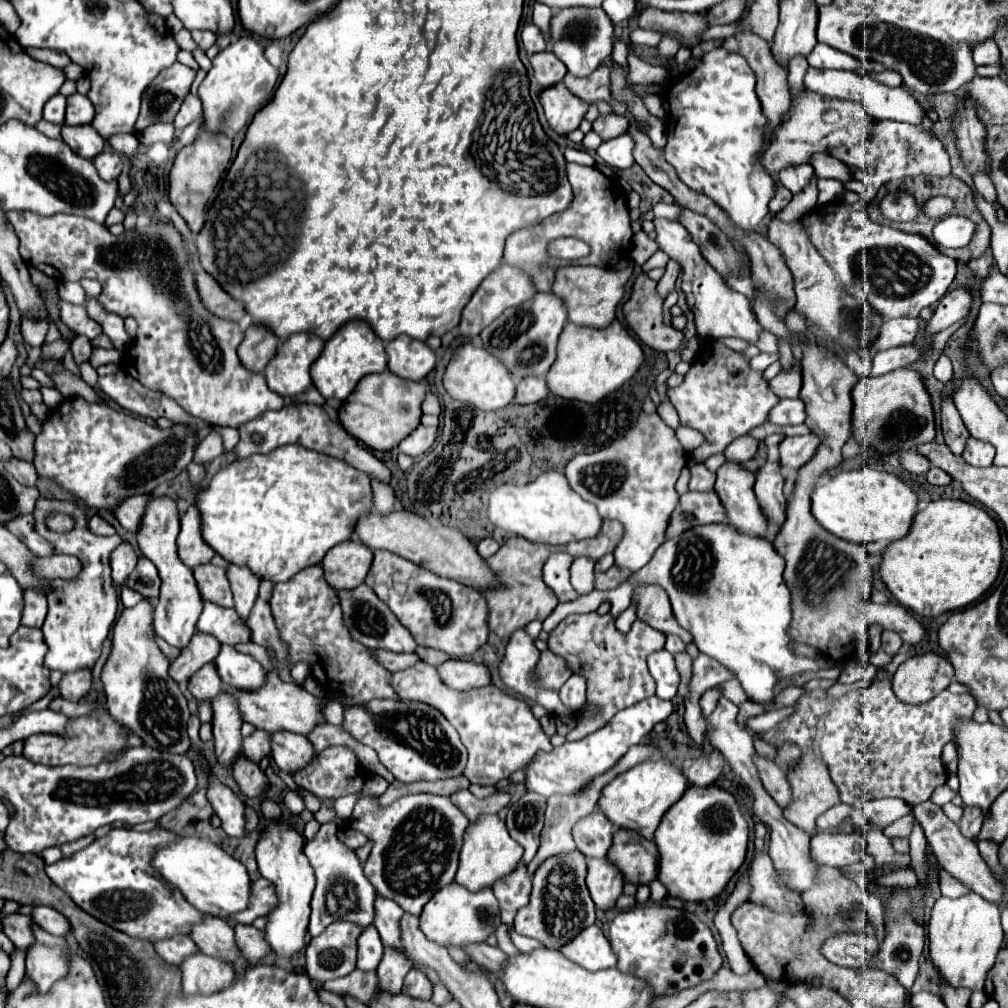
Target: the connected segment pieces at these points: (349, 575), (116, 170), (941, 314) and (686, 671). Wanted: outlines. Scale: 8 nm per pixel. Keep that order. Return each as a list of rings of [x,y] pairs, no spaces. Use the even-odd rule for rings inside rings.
[[[344,541],[332,547],[322,559],[326,581],[334,589],[354,589],[364,583],[374,553],[360,541]]]
[[[100,153],[92,159],[94,167],[98,169],[98,175],[104,179],[104,181],[114,181],[120,177],[122,173],[122,161],[118,155],[112,155],[112,153]]]
[[[954,287],[952,291],[946,293],[946,297],[942,297],[942,301],[936,305],[932,319],[926,323],[926,335],[936,335],[944,329],[948,329],[950,325],[958,323],[960,319],[964,319],[970,311],[972,305],[972,295],[966,287]]]
[[[682,651],[682,653],[676,653],[674,659],[676,659],[676,669],[678,669],[678,673],[680,673],[680,689],[678,689],[678,693],[680,693],[682,697],[686,697],[686,693],[688,693],[688,681],[690,681],[690,677],[692,677],[692,671],[690,671],[692,657],[690,657],[686,651]]]

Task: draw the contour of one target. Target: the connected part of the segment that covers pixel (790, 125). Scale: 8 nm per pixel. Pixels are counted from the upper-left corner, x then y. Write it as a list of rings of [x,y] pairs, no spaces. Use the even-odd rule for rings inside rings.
[[[804,91],[802,97],[794,97],[794,107],[790,109],[790,115],[778,129],[776,141],[762,153],[762,167],[766,173],[776,173],[788,165],[800,165],[808,163],[810,155],[822,153],[828,147],[852,147],[866,141],[872,117],[866,113],[866,109],[854,101],[838,101],[828,97],[818,97],[816,93]]]

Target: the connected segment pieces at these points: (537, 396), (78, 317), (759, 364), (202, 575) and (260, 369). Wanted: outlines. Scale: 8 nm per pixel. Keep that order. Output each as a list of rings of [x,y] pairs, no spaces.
[[[526,377],[526,379],[522,379],[518,383],[514,401],[520,403],[520,405],[538,403],[546,395],[548,395],[548,385],[546,385],[546,379],[544,377]]]
[[[60,301],[58,305],[60,305],[62,319],[66,321],[66,325],[72,331],[76,331],[78,335],[86,335],[88,339],[96,339],[98,335],[102,335],[102,327],[86,315],[84,307],[70,305],[70,303],[64,303],[64,301]]]
[[[760,353],[758,357],[750,359],[750,367],[762,373],[762,371],[764,371],[766,367],[770,367],[770,365],[772,365],[774,361],[778,361],[778,357],[776,357],[776,355],[768,355],[768,353]]]
[[[210,563],[200,565],[198,569],[194,569],[194,579],[198,583],[198,589],[200,589],[200,595],[204,601],[212,601],[212,603],[218,603],[222,607],[234,605],[230,581],[226,577],[224,567],[216,567]]]
[[[250,325],[244,333],[244,341],[238,347],[242,365],[252,373],[264,373],[266,365],[278,351],[278,339],[264,327]]]

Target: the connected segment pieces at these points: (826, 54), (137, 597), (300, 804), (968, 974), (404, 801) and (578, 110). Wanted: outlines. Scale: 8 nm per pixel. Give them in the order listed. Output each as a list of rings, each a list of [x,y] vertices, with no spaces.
[[[818,43],[808,57],[808,65],[816,69],[846,69],[846,71],[856,71],[858,69],[858,59],[850,57],[848,53],[842,53],[838,49],[830,49],[830,45]]]
[[[126,585],[122,587],[122,603],[124,603],[124,607],[134,607],[138,601],[144,601],[144,597],[140,595],[140,593],[134,593],[132,589],[128,589]]]
[[[290,791],[286,797],[284,797],[284,805],[286,805],[286,809],[288,809],[288,813],[290,815],[300,815],[302,811],[304,811],[304,801],[298,797],[298,793],[296,791]]]
[[[970,891],[958,899],[940,897],[930,913],[928,937],[930,937],[930,957],[938,967],[942,977],[952,987],[962,987],[970,991],[982,991],[988,969],[996,961],[996,953],[1002,943],[1000,909],[996,903],[986,901],[982,895]]]
[[[424,793],[404,795],[392,805],[380,805],[378,795],[360,797],[348,819],[350,829],[374,843],[364,873],[380,897],[396,901],[406,913],[420,917],[422,907],[432,895],[454,881],[458,869],[458,853],[468,817],[452,805],[448,797]]]
[[[564,83],[544,89],[540,93],[540,103],[544,107],[548,125],[560,135],[568,135],[570,131],[578,129],[580,121],[588,111],[588,105],[576,95],[568,93]]]

